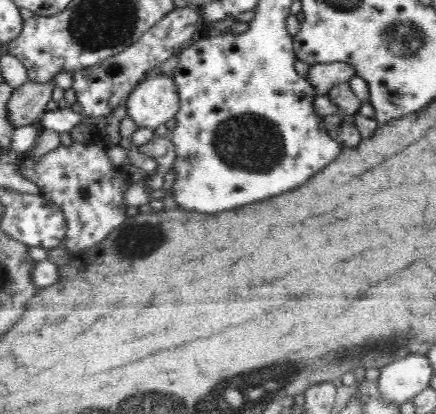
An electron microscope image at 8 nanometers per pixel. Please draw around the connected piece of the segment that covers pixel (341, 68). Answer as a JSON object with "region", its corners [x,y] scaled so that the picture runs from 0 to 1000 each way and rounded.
{"region":[[[736,152],[711,159],[706,198],[722,213],[727,229],[750,229],[755,217],[773,203],[798,198],[817,181],[812,164],[798,152]]]}

